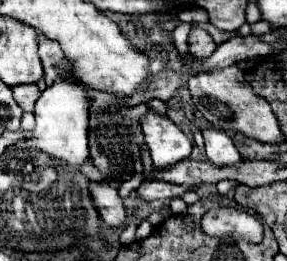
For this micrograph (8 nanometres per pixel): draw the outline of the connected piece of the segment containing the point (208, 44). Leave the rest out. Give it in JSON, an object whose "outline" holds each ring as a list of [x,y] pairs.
{"outline":[[[193,27],[189,33],[189,53],[197,59],[209,57],[215,51],[215,41],[211,39],[211,35],[207,31],[203,31],[201,27]]]}

